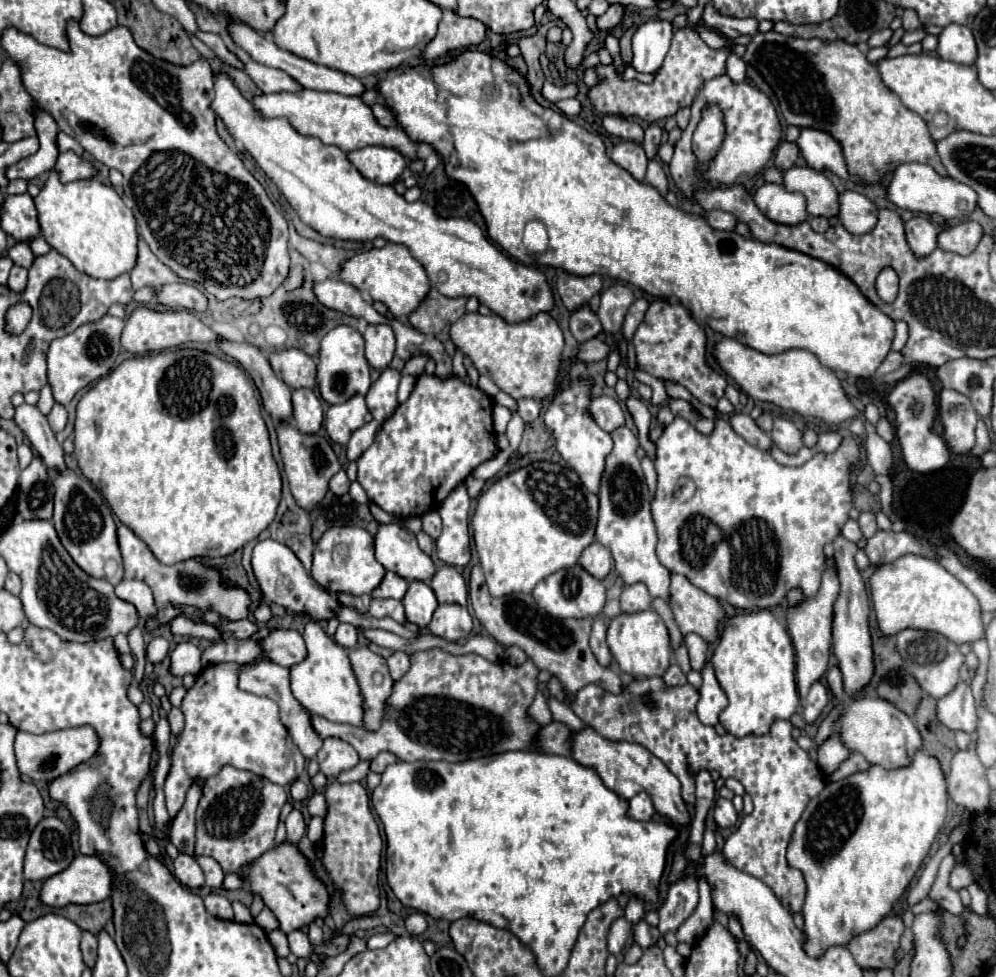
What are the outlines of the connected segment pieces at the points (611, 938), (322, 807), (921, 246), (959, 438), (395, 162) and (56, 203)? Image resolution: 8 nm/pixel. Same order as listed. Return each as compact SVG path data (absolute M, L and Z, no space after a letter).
M618 917L608 931L608 951L614 955L620 953L630 933L632 933L632 925L626 921L626 917Z
M312 793L308 797L308 813L312 817L324 817L326 815L326 799L322 793Z
M916 215L912 219L908 219L904 223L906 227L906 241L912 249L912 253L922 259L922 257L928 257L938 245L936 245L936 237L938 237L938 231L936 227L922 215Z
M942 389L938 395L938 413L943 426L943 437L954 453L970 453L974 447L974 429L978 413L970 399L954 389Z
M380 145L350 151L348 159L366 179L384 185L394 183L406 167L406 157L400 151Z
M50 171L46 185L34 201L38 207L42 237L82 273L94 279L114 279L136 267L140 237L136 219L114 187L96 179L60 183L58 173Z

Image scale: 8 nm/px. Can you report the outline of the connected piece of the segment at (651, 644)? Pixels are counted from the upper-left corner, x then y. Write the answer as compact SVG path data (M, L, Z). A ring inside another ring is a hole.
M652 609L644 613L620 613L608 625L608 647L624 673L632 677L662 677L672 661L672 643L660 615Z

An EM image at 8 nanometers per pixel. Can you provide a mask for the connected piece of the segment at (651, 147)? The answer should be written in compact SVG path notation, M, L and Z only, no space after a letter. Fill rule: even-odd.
M650 125L650 127L646 129L644 141L642 141L642 147L644 147L648 159L654 159L654 157L656 157L658 147L660 147L660 139L662 139L662 129L660 129L658 125Z

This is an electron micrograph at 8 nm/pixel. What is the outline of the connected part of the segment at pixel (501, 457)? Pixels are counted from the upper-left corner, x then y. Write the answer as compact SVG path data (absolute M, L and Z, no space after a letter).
M498 453L496 457L484 461L482 465L478 465L478 467L474 469L474 477L494 477L494 475L506 465L508 455L510 455L510 453Z

